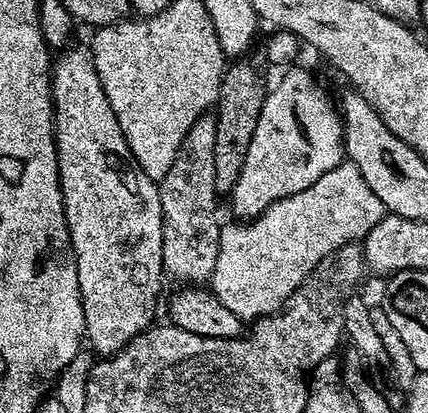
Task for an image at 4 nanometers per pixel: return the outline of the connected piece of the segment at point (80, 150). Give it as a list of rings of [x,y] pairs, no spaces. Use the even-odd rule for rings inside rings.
[[[66,49],[55,56],[50,75],[50,94],[54,100],[54,142],[58,148],[58,182],[62,188],[64,215],[74,248],[74,262],[78,272],[80,299],[84,307],[85,340],[98,355],[117,353],[137,333],[143,333],[151,324],[154,296],[158,284],[163,284],[161,259],[161,207],[158,182],[144,175],[134,162],[132,151],[116,123],[112,103],[100,87],[91,50]]]

